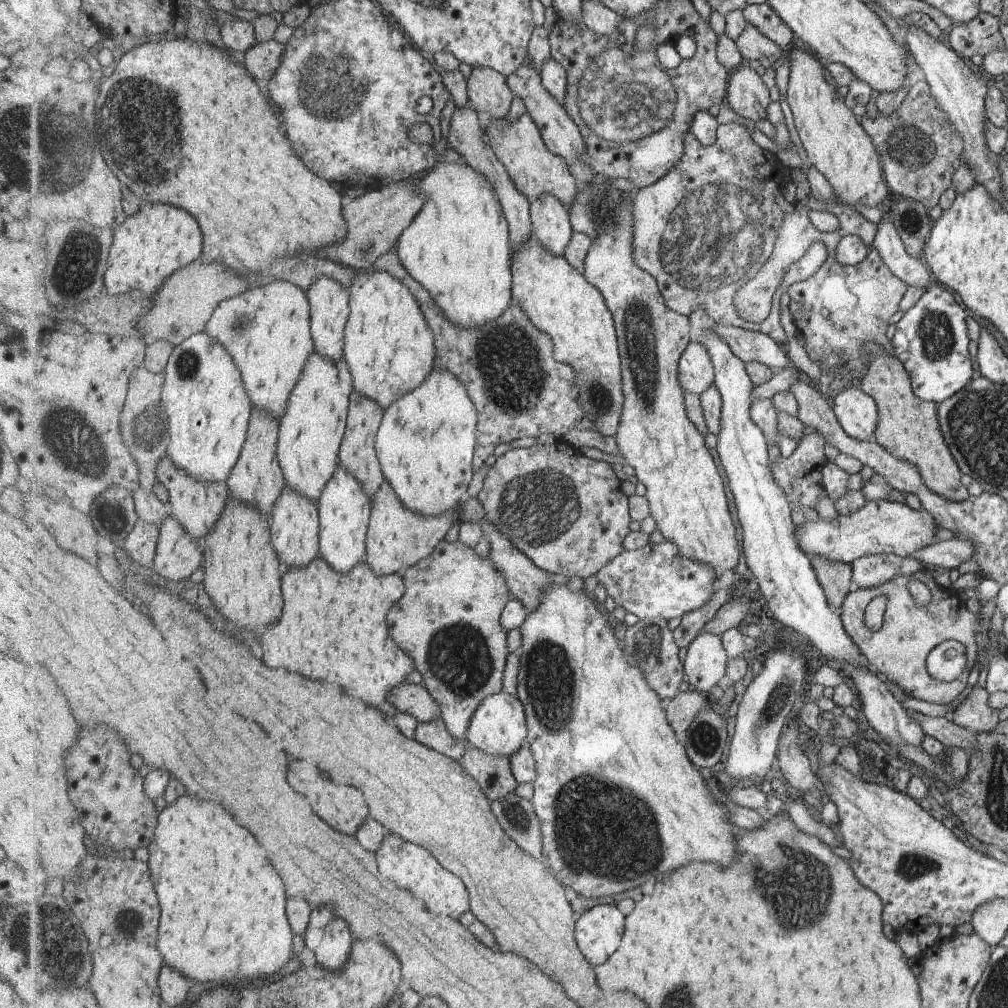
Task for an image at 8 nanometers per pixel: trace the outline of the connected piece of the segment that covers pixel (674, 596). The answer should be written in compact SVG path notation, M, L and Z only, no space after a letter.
M669 539L641 550L625 550L605 565L595 578L604 584L607 594L616 604L639 619L683 618L689 613L703 610L718 591L715 590L716 570L710 564L686 557Z

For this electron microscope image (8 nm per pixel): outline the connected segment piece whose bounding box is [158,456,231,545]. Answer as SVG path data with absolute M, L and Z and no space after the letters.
M169 456L159 463L158 480L170 492L171 515L175 516L197 542L204 545L208 534L215 529L217 521L223 517L224 510L227 509L228 500L231 496L228 484L225 481L205 482L196 479L178 467Z

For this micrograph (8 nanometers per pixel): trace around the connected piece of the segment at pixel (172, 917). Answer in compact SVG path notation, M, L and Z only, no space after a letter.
M191 796L179 798L177 806L169 804L167 808L163 808L160 812L155 836L148 848L150 869L153 872L153 880L157 882L157 894L161 898L161 910L163 910L158 945L164 955L165 965L180 970L186 977L195 978L195 980L201 980L201 982L219 984L220 988L225 986L227 982L235 982L235 980L255 980L259 976L265 976L265 978L273 976L275 972L279 972L289 962L293 952L291 944L293 944L294 930L289 916L287 916L287 910L285 910L285 906L287 906L285 882L283 882L281 874L271 866L267 852L261 848L259 840L247 828L241 828L239 822L233 818L233 814L223 804L207 802L203 798L191 798Z

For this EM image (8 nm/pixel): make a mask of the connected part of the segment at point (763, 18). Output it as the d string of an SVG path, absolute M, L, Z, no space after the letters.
M768 2L760 5L748 4L743 11L748 23L756 26L784 50L789 51L797 43L792 28Z

